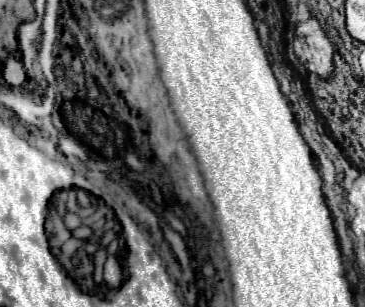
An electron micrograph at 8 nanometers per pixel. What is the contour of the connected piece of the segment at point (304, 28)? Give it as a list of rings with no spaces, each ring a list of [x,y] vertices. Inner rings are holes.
[[[317,19],[299,23],[295,31],[295,55],[307,67],[307,71],[319,75],[321,79],[331,79],[335,73],[333,65],[333,43],[327,39],[325,31]]]

